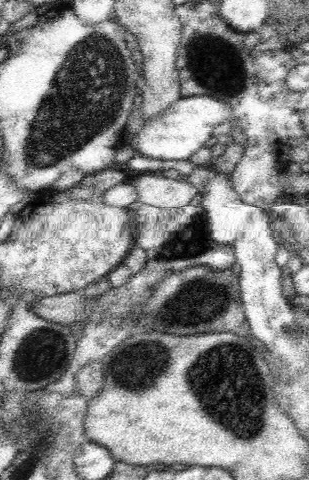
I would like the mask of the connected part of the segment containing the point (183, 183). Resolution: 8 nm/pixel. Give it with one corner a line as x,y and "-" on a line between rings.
161,172
143,174
137,180
129,181
135,187
137,201
159,208
181,208
189,204
199,192
199,188
186,178
172,179
162,175

